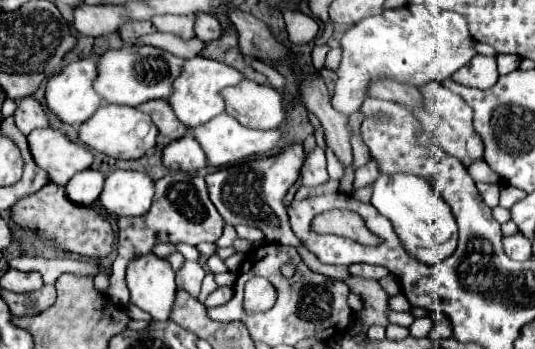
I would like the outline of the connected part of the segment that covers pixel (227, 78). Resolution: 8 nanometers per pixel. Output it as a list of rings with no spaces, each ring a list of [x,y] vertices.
[[[203,57],[187,59],[181,77],[175,81],[175,93],[169,97],[169,105],[173,107],[175,115],[179,117],[179,121],[183,125],[187,125],[189,129],[195,129],[199,125],[205,125],[213,117],[225,113],[225,99],[221,97],[221,91],[229,85],[241,83],[243,79],[245,77],[237,69],[233,69],[221,61],[203,59]]]

